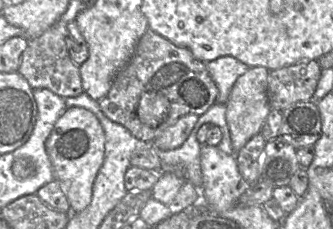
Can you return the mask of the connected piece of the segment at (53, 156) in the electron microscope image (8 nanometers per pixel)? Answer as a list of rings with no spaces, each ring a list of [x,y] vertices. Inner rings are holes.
[[[69,107],[56,121],[46,140],[46,152],[53,174],[66,194],[72,213],[83,211],[91,202],[94,180],[103,164],[105,135],[98,118],[84,107]]]

